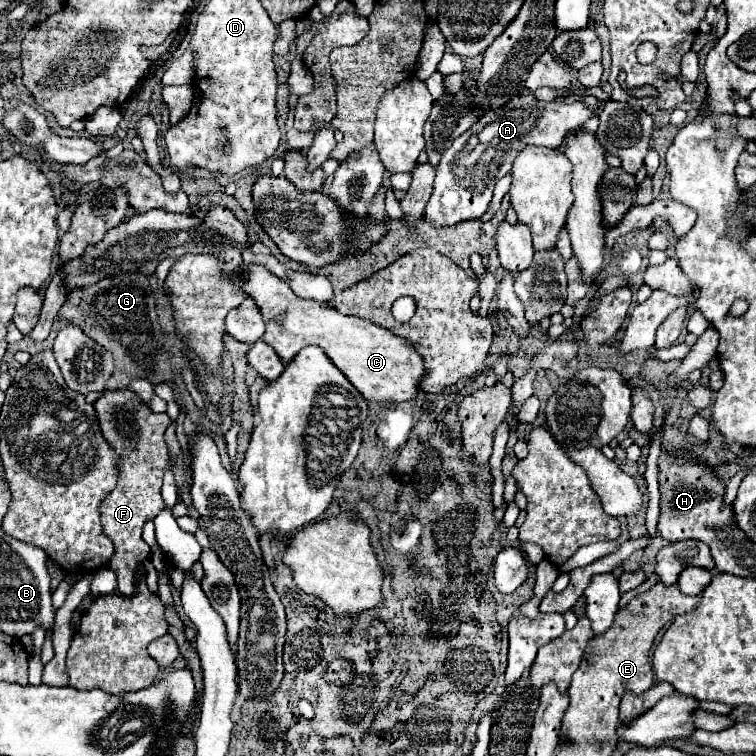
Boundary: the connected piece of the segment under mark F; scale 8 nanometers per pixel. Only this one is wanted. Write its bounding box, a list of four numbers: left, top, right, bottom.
[94,388,170,596]

